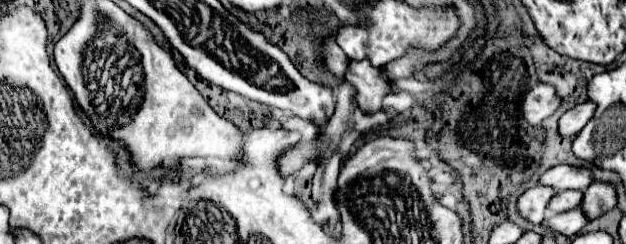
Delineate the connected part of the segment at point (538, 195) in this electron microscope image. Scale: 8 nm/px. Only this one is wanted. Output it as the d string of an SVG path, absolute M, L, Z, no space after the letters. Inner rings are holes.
M531 187L527 189L523 195L519 195L517 199L517 211L523 219L527 219L529 223L541 223L545 219L545 209L547 203L551 199L551 195L555 195L555 191L551 191L549 187Z

